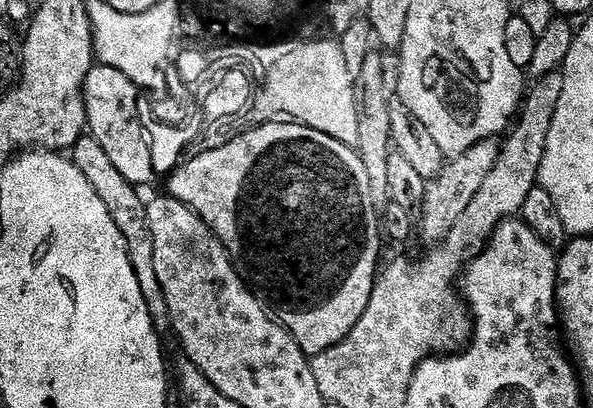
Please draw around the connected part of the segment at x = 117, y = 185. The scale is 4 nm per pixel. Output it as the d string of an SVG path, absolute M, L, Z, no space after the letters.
M90 138L78 140L73 149L73 159L77 170L89 178L89 186L97 190L101 202L113 214L113 222L117 222L117 230L127 243L129 262L133 262L133 274L137 274L137 282L141 285L141 294L145 294L145 306L149 306L149 314L153 318L153 326L160 334L170 333L171 315L169 302L165 302L165 294L161 290L161 281L157 279L157 270L153 270L153 234L149 234L149 218L147 217L147 200L139 197L140 189L130 184L113 166L111 159L105 155L105 150L97 146L97 142Z

